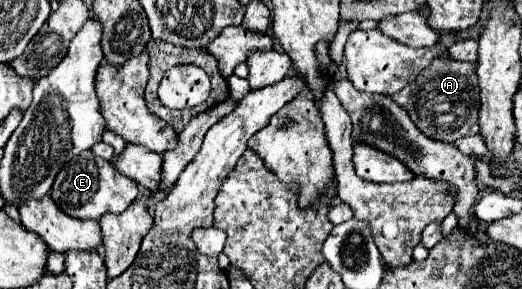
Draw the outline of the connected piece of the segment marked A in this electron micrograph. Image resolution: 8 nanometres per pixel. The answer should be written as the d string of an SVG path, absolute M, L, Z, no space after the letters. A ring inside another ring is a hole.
M447 57L435 59L419 77L401 89L401 93L395 93L391 97L395 103L399 103L409 117L415 121L415 125L431 139L453 143L467 135L479 133L479 85L477 85L477 63L461 63L451 61Z

